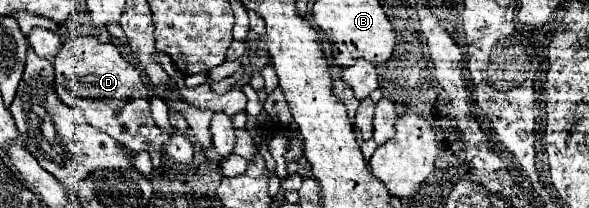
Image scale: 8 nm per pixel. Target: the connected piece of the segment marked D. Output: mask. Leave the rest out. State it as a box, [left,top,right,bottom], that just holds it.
[54,36,194,162]

